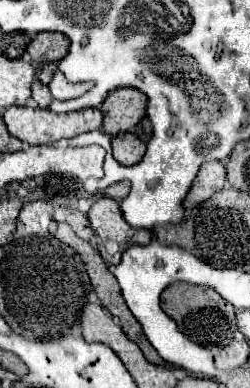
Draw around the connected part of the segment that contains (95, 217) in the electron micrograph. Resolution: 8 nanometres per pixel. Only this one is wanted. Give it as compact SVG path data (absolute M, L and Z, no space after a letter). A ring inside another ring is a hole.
M109 197L97 199L87 217L99 239L99 253L109 265L117 265L121 261L121 253L129 245L147 245L151 241L151 231L127 225L121 217L119 203ZM109 245L115 245L113 251L109 251Z

